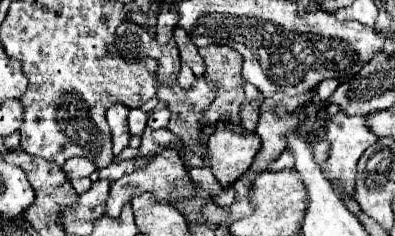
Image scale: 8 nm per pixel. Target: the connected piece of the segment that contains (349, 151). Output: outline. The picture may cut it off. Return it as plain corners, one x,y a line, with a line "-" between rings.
339,111
327,129
327,141
331,143
329,149
329,159
321,165
323,175
335,185
335,189
339,189
339,195
349,195
353,197
355,193
355,175
357,175
357,161
363,155
363,151
377,141
377,137
367,129
365,125
365,117
347,117
343,111

